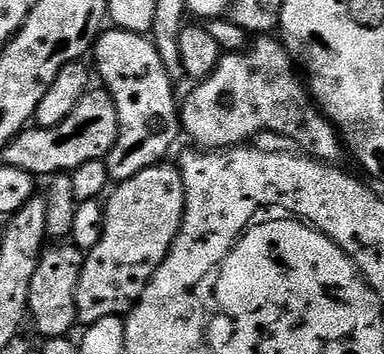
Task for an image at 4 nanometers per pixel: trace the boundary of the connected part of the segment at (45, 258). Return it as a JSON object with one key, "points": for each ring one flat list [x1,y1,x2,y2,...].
{"points":[[57,242,42,251,35,266,35,278,31,278,29,311,31,324,37,327,41,338,68,337,73,327,78,327,75,290,79,286,79,274,83,270,85,252,72,242]]}

